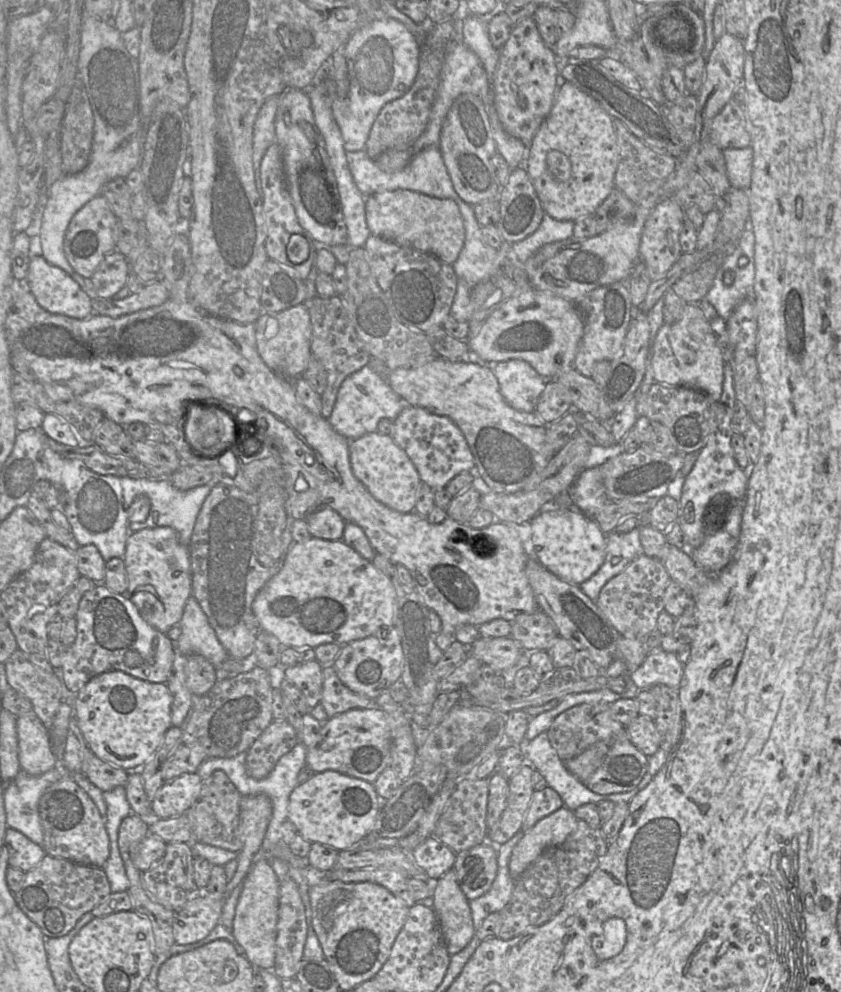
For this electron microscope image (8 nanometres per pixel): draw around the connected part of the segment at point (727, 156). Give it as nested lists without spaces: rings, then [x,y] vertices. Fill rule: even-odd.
[[[729,148],[723,150],[726,172],[730,185],[737,189],[748,190],[752,180],[752,148]]]

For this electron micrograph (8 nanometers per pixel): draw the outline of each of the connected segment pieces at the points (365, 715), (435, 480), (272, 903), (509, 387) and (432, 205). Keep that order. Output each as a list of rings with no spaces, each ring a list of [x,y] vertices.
[[[355,708],[329,718],[321,725],[314,746],[307,748],[306,764],[315,772],[334,770],[352,777],[374,783],[379,774],[391,763],[392,732],[389,715],[382,708]]]
[[[408,406],[393,421],[391,437],[406,452],[423,484],[433,490],[445,488],[458,474],[475,469],[475,461],[459,427],[448,417]]]
[[[268,860],[253,863],[243,881],[243,890],[236,906],[232,935],[245,950],[246,959],[256,969],[273,970],[279,909],[279,884]]]
[[[511,359],[494,364],[492,371],[503,398],[511,407],[528,413],[536,410],[547,379],[540,376],[528,362]]]
[[[411,190],[383,191],[365,198],[365,218],[372,235],[429,253],[453,264],[464,245],[465,228],[457,204]]]

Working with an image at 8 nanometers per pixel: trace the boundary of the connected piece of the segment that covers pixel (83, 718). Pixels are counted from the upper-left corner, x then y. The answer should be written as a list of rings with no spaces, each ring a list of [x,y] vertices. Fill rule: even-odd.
[[[111,670],[92,678],[76,694],[74,717],[92,753],[127,772],[139,771],[161,746],[171,724],[172,696],[165,683],[152,683]]]

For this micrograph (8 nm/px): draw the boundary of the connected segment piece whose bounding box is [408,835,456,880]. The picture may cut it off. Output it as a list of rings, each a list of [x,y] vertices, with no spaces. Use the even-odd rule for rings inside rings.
[[[431,835],[411,855],[414,863],[429,879],[437,880],[454,867],[456,853]]]

